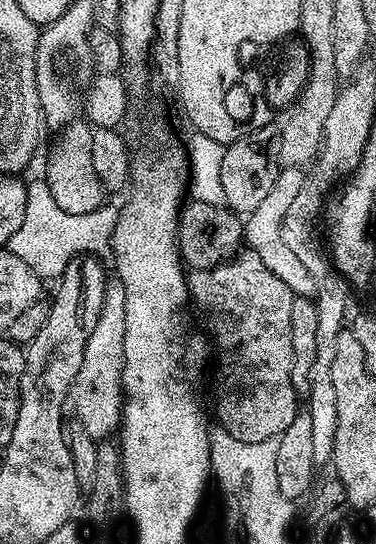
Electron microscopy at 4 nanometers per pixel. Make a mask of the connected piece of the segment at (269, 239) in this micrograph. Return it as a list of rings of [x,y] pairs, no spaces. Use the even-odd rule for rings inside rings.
[[[282,167],[267,198],[263,198],[260,206],[255,206],[255,210],[249,213],[243,224],[244,243],[252,252],[259,254],[259,258],[263,258],[265,265],[290,288],[294,296],[313,296],[317,290],[315,278],[311,278],[311,273],[303,266],[303,262],[299,262],[298,256],[287,247],[287,242],[283,242],[281,233],[283,214],[291,207],[291,198],[295,198],[295,194],[299,194],[299,190],[305,185],[305,178],[306,173],[302,169]]]

